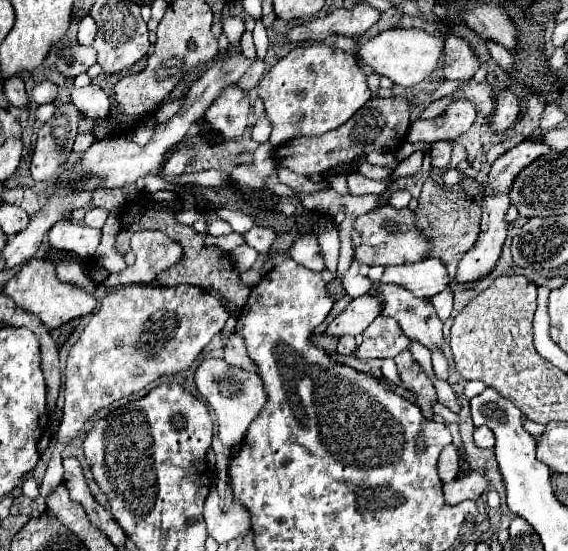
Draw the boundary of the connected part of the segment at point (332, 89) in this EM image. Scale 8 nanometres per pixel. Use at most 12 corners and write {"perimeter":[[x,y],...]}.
{"perimeter":[[296,47],[260,81],[270,143],[340,127],[372,97],[352,53]]}

